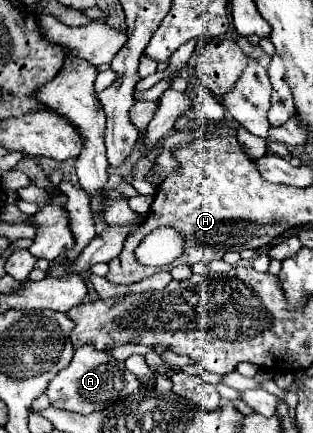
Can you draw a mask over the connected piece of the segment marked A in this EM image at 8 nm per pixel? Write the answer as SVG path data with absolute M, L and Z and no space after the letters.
M84 346L74 352L70 366L52 378L52 384L48 384L46 394L54 408L72 410L78 414L92 414L96 410L108 408L108 404L114 404L130 396L138 388L140 388L138 378L130 370L126 370L124 362L114 360L108 352L98 352L92 346Z

